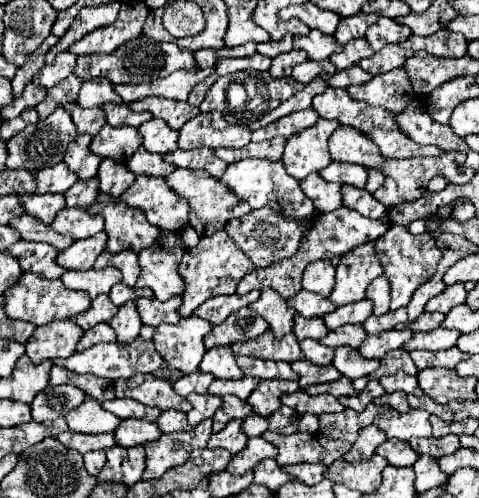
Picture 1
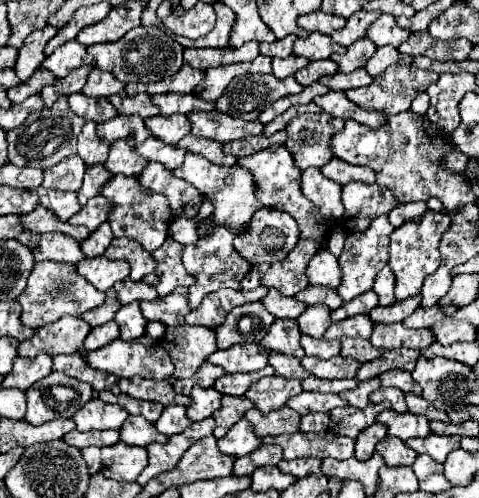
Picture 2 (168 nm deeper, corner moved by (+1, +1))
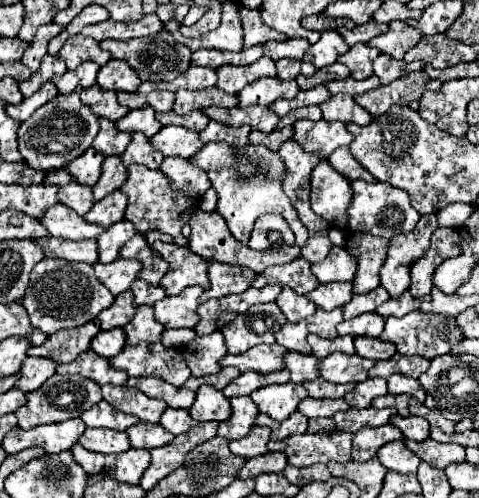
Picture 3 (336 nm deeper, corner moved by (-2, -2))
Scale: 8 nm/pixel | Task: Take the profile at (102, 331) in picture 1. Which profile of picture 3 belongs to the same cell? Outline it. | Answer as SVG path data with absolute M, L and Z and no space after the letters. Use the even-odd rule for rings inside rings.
M111 329L111 331L99 331L93 341L91 341L91 349L95 353L99 353L101 357L115 357L125 345L125 335L123 329Z

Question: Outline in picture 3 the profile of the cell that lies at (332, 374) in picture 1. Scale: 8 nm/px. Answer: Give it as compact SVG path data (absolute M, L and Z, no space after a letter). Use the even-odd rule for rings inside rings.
M331 353L319 361L319 373L331 383L359 383L367 379L367 371L375 365L371 359L359 355Z

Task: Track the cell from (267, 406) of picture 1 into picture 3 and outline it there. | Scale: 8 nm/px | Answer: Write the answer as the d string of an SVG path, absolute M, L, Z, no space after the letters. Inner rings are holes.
M299 383L267 385L251 393L251 399L257 403L259 411L275 421L287 419L305 397L307 397L307 389Z

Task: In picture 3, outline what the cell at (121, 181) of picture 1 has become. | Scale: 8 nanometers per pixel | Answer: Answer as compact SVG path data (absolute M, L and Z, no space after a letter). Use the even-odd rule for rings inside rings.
M131 133L131 141L129 141L125 153L121 155L121 161L125 167L137 163L137 165L145 165L149 169L159 169L163 155L159 155L159 151L155 151L143 135Z

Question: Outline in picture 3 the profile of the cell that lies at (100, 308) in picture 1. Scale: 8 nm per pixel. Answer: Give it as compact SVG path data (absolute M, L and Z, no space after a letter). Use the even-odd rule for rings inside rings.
M123 291L115 297L115 303L107 309L99 313L99 323L101 329L115 329L115 327L123 327L123 323L129 323L131 315L135 315L135 305L133 305L133 295L131 291Z

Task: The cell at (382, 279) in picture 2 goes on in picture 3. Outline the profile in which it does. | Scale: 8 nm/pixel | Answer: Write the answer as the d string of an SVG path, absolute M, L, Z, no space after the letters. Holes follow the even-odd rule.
M423 215L413 231L399 233L391 239L387 261L381 267L381 285L387 289L391 299L397 299L407 291L409 265L427 251L429 237L437 227L435 215Z

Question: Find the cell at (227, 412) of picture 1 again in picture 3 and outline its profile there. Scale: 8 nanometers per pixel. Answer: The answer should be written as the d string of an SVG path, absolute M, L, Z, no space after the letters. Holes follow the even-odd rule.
M231 397L229 403L231 403L231 417L227 421L219 423L217 437L233 441L233 439L245 437L249 433L259 409L249 397Z

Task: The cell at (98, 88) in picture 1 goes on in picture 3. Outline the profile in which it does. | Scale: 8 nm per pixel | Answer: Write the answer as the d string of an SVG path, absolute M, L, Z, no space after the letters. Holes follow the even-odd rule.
M111 59L107 65L103 65L97 73L97 85L101 89L111 89L111 91L137 91L139 87L139 77L127 67L123 61Z

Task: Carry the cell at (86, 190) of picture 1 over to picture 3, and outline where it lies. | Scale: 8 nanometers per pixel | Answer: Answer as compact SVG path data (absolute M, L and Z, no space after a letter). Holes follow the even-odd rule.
M107 157L103 161L99 181L91 187L93 189L93 199L95 201L103 199L111 191L119 189L125 183L125 179L127 179L127 169L123 167L123 163L119 163L119 157Z

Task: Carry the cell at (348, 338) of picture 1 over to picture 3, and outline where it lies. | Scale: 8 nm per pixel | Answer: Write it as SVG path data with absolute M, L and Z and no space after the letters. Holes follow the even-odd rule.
M367 313L355 317L351 321L343 321L337 325L339 335L353 335L353 337L379 337L383 331L385 319L375 313Z

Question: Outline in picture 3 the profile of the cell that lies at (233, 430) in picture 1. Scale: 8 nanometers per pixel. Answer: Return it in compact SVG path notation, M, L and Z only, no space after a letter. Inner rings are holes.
M253 425L251 431L249 431L245 437L241 437L239 441L231 441L231 443L229 443L229 449L231 449L235 455L243 457L243 459L257 457L257 455L265 455L265 453L267 453L269 433L271 433L269 427Z

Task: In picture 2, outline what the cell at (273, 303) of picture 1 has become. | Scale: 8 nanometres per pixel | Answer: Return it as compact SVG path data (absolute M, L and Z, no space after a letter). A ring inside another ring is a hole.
M270 288L268 296L262 302L266 310L276 318L298 318L308 308L304 302L298 302L296 298L282 296L282 292L278 292L276 288Z

